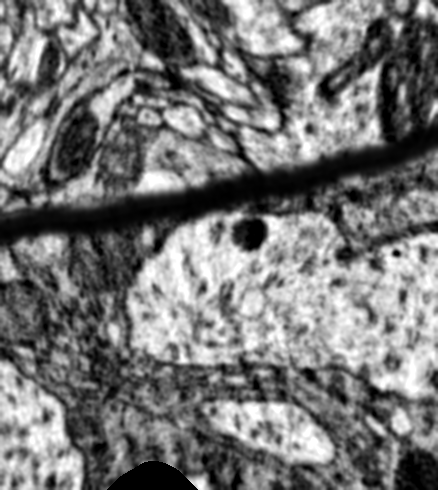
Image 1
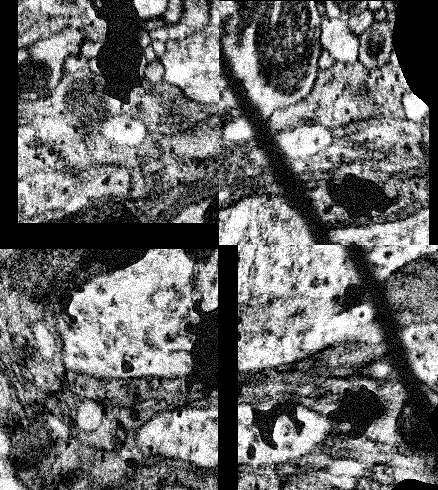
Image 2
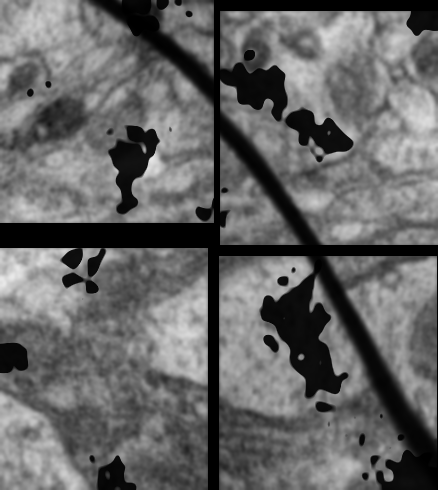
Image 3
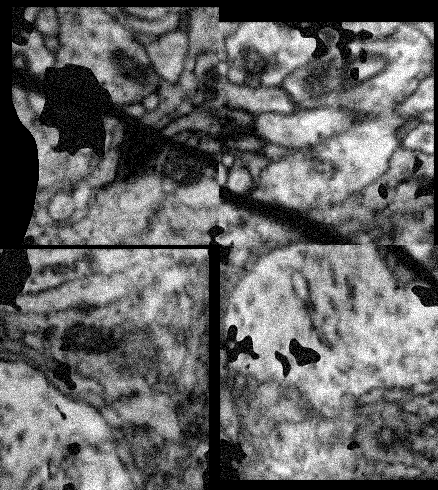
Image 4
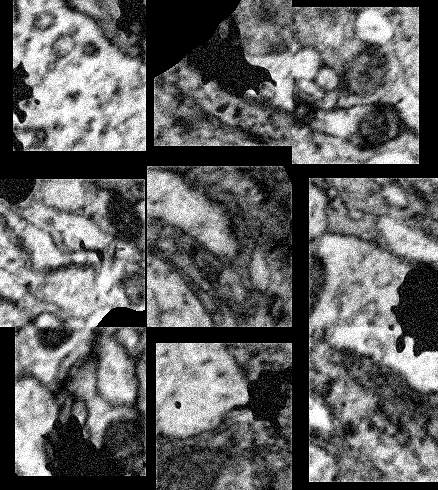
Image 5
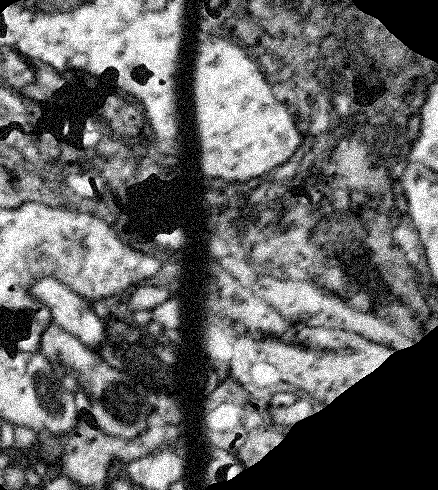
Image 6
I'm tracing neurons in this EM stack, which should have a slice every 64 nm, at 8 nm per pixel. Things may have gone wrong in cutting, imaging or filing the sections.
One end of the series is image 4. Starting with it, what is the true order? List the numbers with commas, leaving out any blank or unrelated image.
4, 6, 3, 5, 1, 2

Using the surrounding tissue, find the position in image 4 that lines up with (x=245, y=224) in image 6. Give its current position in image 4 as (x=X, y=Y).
(x=186, y=288)

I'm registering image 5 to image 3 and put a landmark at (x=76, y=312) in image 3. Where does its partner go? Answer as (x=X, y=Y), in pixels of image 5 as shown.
(x=229, y=468)

